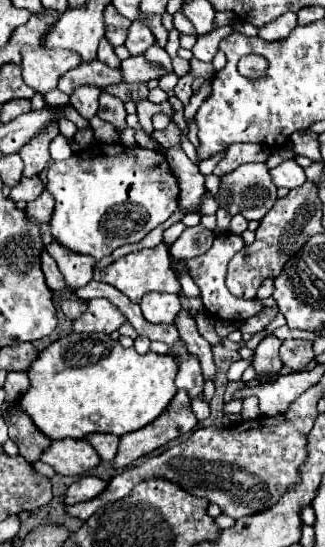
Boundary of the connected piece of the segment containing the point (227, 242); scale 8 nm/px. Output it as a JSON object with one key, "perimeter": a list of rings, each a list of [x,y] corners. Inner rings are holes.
{"perimeter":[[[227,232],[227,234],[223,234],[223,238],[215,238],[213,246],[211,246],[205,254],[187,260],[187,266],[189,266],[191,278],[195,280],[195,284],[197,284],[199,290],[201,290],[201,298],[203,298],[203,306],[205,306],[205,310],[207,310],[213,318],[233,320],[233,322],[237,322],[237,324],[241,324],[241,322],[245,322],[247,318],[259,314],[261,308],[263,308],[263,304],[257,302],[257,300],[241,300],[241,298],[233,296],[233,294],[227,290],[227,286],[225,286],[227,264],[229,264],[229,260],[231,260],[231,258],[233,258],[243,246],[245,246],[245,242],[243,242],[241,236]]]}

